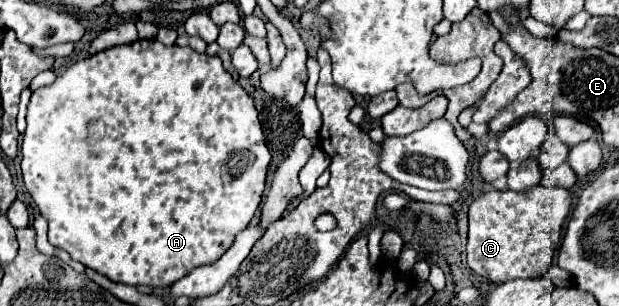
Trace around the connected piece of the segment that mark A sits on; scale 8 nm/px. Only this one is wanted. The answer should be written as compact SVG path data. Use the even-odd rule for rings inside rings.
M157 39L135 41L131 45L117 45L107 51L95 53L83 61L67 67L53 85L33 91L29 111L27 111L27 131L21 143L21 171L23 183L37 203L41 215L49 223L49 243L65 249L75 261L85 267L105 275L115 283L125 285L151 285L169 287L195 267L215 263L233 243L235 235L243 231L259 203L265 189L267 167L271 163L271 153L265 145L265 135L257 117L257 109L247 91L225 71L219 57L201 55L189 47L163 45Z

